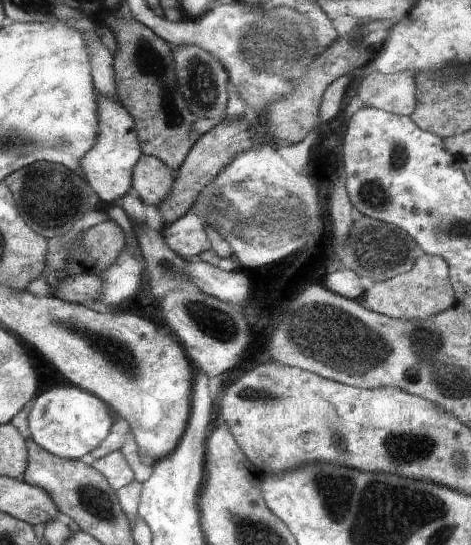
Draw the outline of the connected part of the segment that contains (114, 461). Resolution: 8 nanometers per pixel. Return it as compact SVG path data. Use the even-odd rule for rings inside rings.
M119 450L93 461L91 466L104 476L113 492L127 487L134 481L134 473Z

